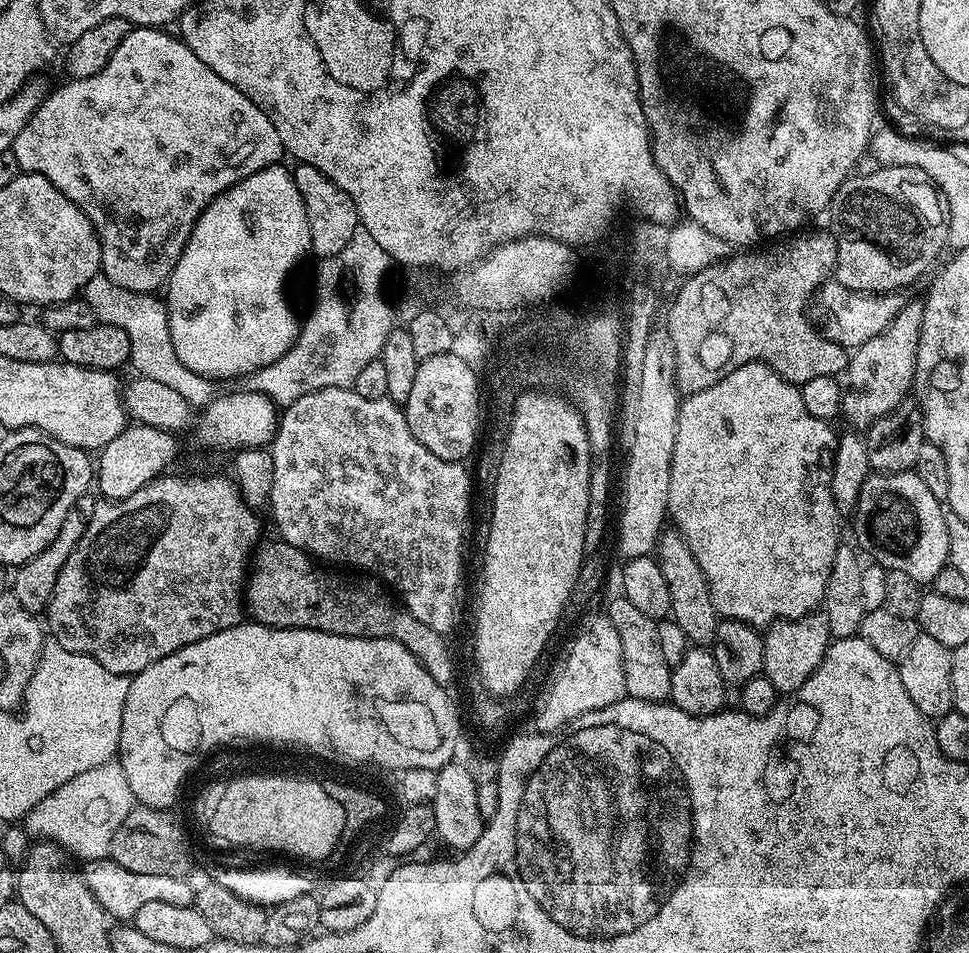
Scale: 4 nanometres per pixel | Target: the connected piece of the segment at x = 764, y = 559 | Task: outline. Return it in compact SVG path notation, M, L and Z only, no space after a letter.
M757 360L746 366L738 366L726 373L714 386L706 390L685 395L680 401L678 414L678 434L674 434L674 454L670 462L670 490L668 491L668 516L674 523L675 531L682 534L690 554L698 560L702 574L710 586L710 598L716 607L716 615L725 620L741 620L757 630L767 629L778 620L797 620L810 612L817 611L823 605L826 594L826 582L834 566L834 554L841 547L840 512L836 497L832 494L832 470L830 457L838 439L832 433L833 425L827 420L814 418L802 402L802 394L797 385L782 379L768 364L759 364Z

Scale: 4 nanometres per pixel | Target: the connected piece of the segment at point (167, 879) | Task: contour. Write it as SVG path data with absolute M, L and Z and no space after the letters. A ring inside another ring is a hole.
M110 858L90 860L83 865L84 881L90 886L90 894L104 907L109 917L116 922L128 922L138 909L149 902L166 902L169 906L190 908L194 904L194 884L191 879L170 874L134 874L126 866L118 866Z

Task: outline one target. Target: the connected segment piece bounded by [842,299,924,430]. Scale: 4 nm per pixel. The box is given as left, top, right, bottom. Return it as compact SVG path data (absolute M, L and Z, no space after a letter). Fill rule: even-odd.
M909 299L894 318L894 322L890 322L890 326L882 330L882 334L874 334L870 342L858 346L849 355L846 369L848 384L846 380L846 391L842 396L842 416L843 419L846 418L853 424L849 424L853 429L867 430L875 420L890 414L905 403L907 396L904 395L907 394L908 388L910 392L916 378L916 355L918 354L918 338L922 334L923 313L923 303L919 299L917 301Z

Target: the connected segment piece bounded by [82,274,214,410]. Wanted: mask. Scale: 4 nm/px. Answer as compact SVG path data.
M98 274L86 282L82 299L94 310L97 321L110 326L118 326L118 330L126 330L126 338L130 338L130 364L136 367L139 375L154 378L154 382L162 382L162 386L170 386L193 409L203 409L214 398L213 381L200 376L194 370L182 366L182 362L174 354L174 346L170 342L170 326L168 325L168 309L163 299L146 292L122 290L122 286L114 286L110 278Z

